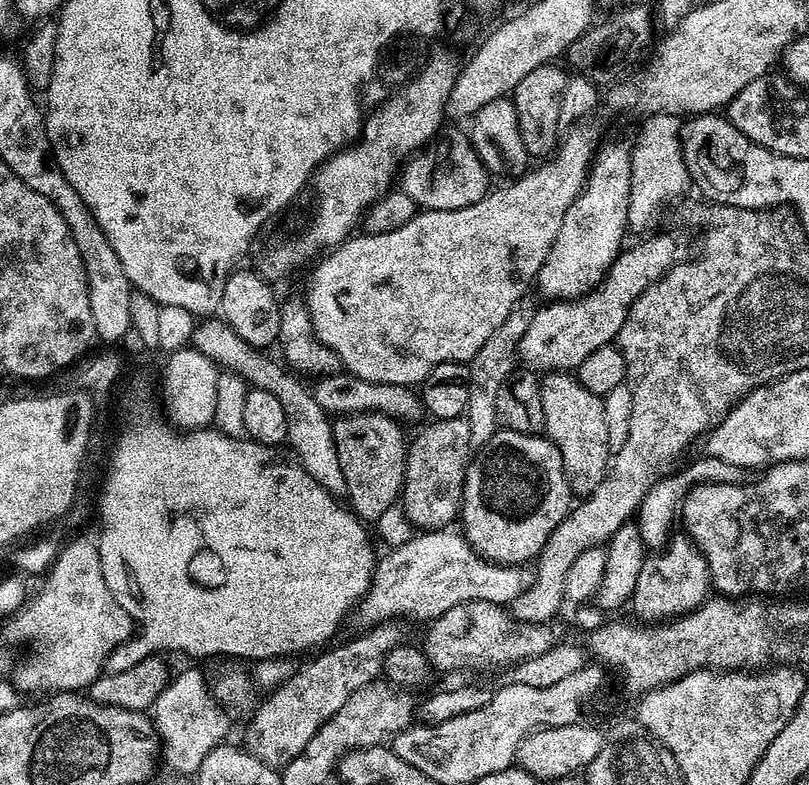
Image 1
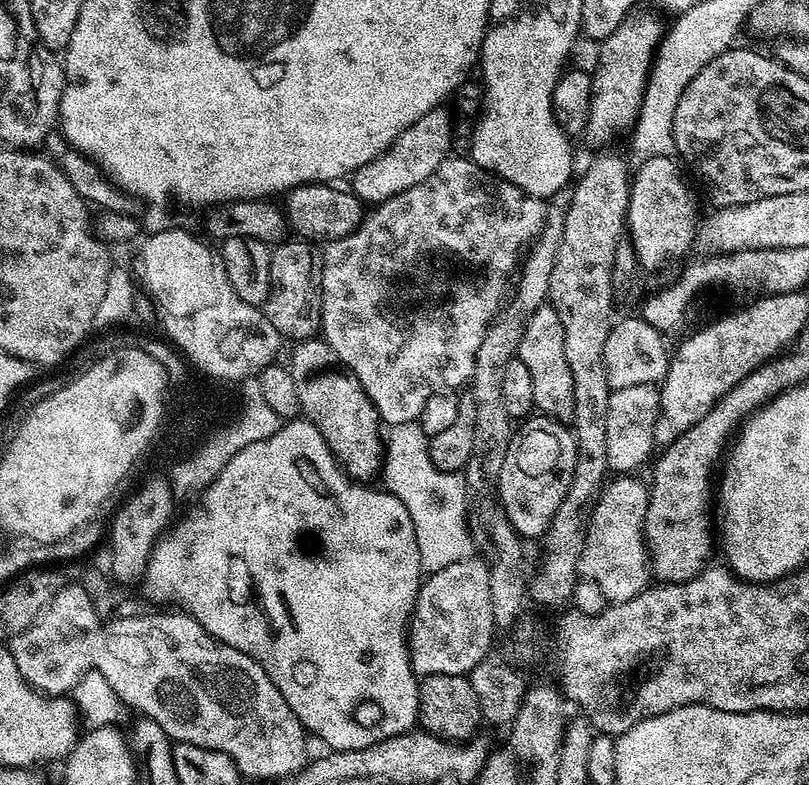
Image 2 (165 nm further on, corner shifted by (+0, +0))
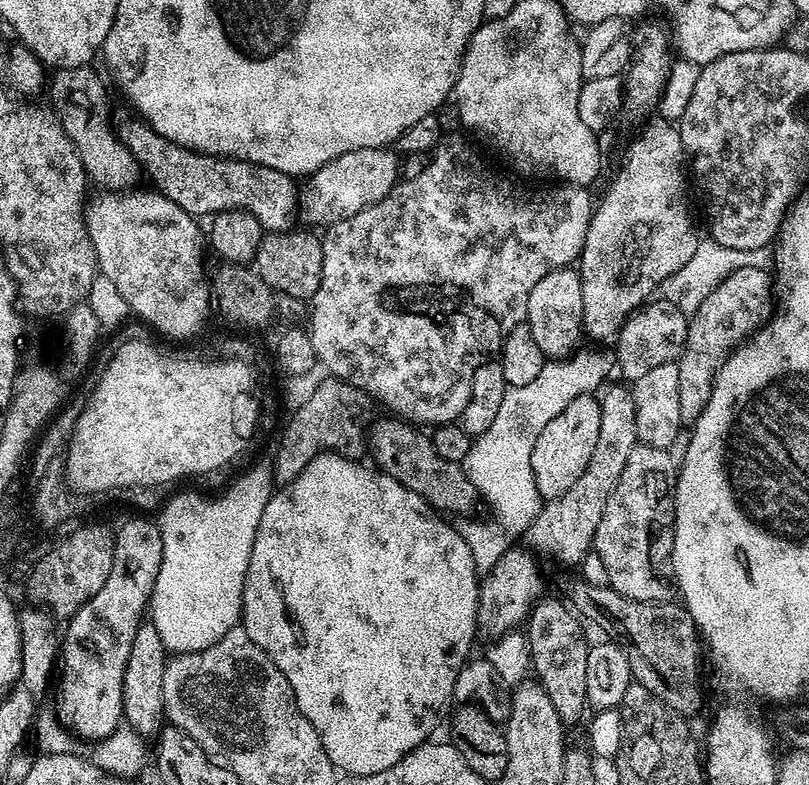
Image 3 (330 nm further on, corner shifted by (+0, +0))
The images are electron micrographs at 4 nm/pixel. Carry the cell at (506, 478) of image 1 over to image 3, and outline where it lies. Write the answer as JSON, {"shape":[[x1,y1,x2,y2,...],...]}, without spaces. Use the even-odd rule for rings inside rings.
{"shape":[[595,395,580,396,542,429,534,445,531,463,534,481,545,501,557,500,586,470,600,429,600,402]]}

